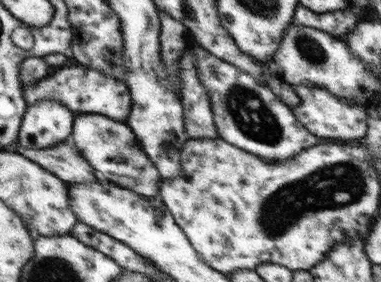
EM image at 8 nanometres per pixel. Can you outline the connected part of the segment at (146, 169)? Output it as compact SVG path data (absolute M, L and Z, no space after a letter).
M96 113L77 114L75 132L70 142L79 148L100 177L146 197L154 197L159 193L156 166L139 146L134 132L125 122Z

